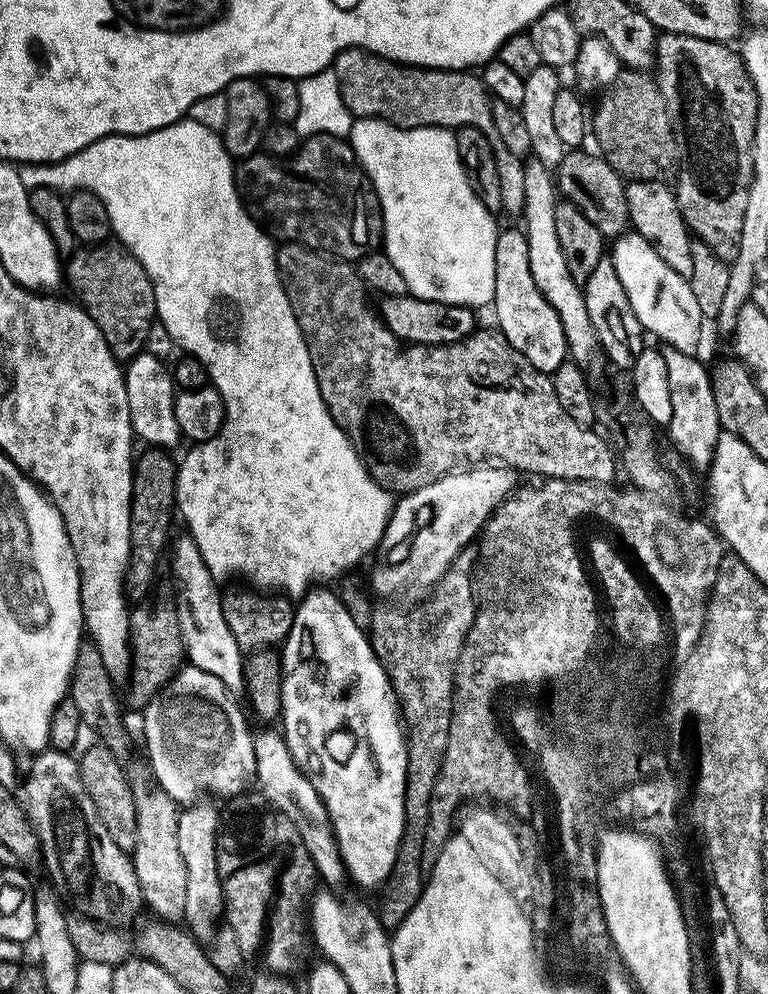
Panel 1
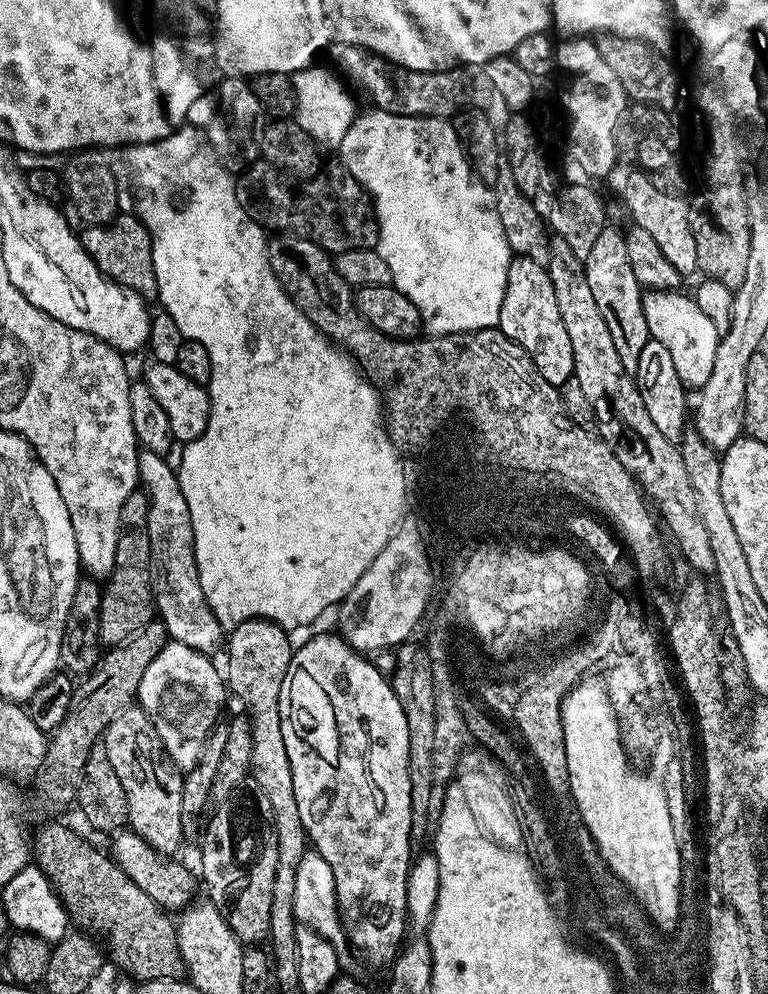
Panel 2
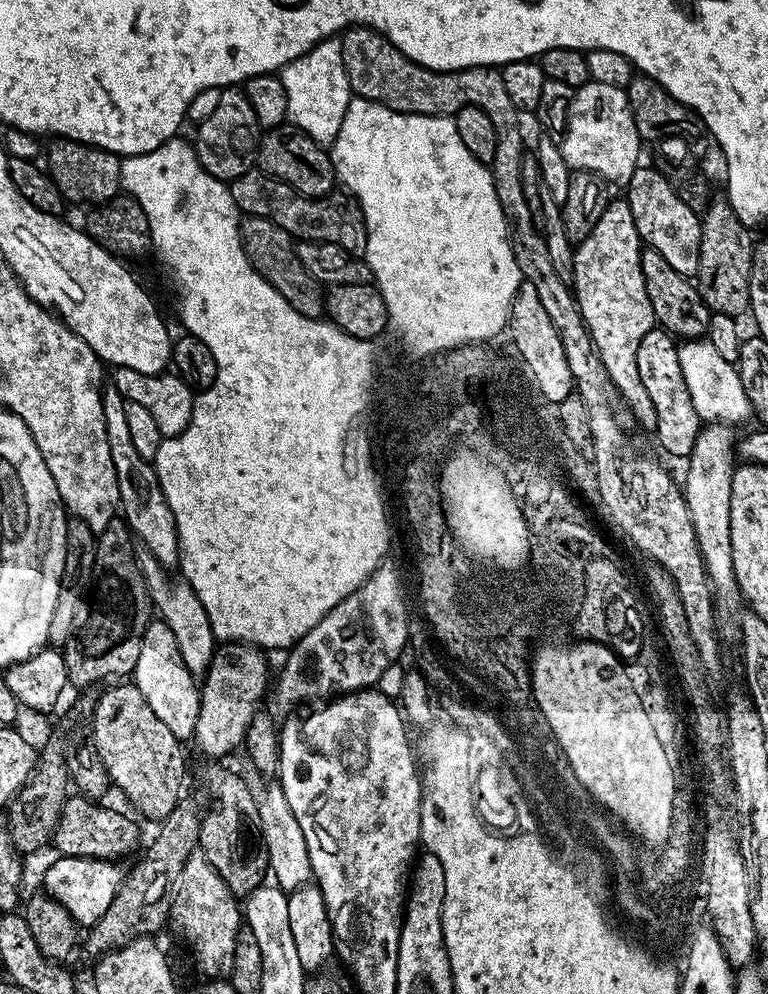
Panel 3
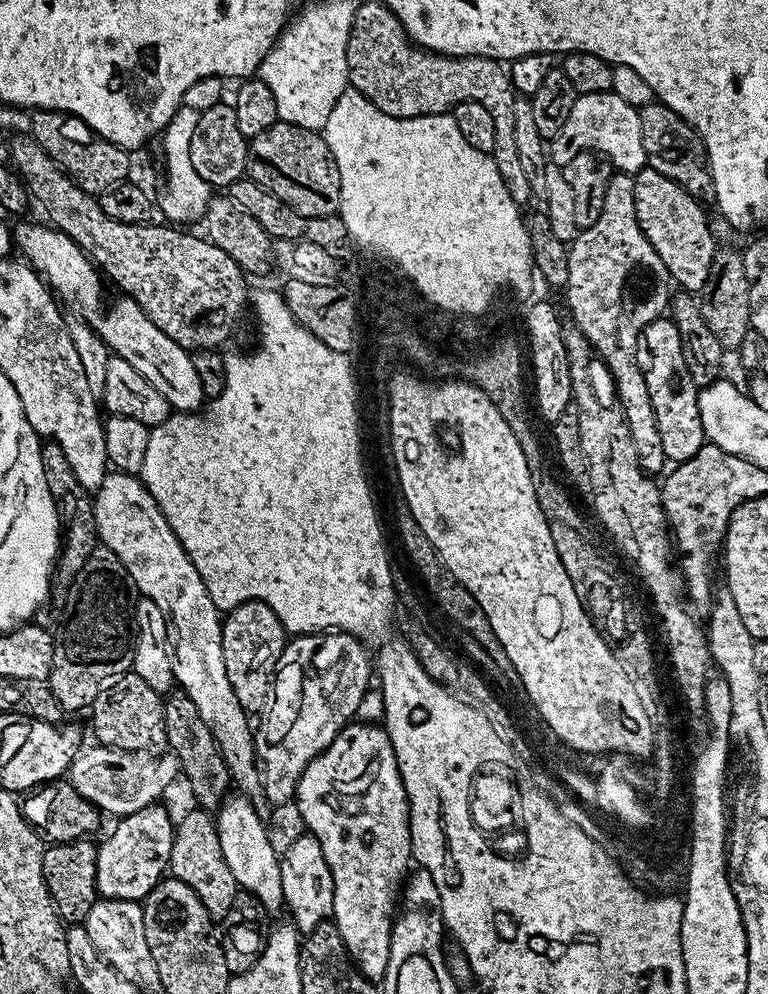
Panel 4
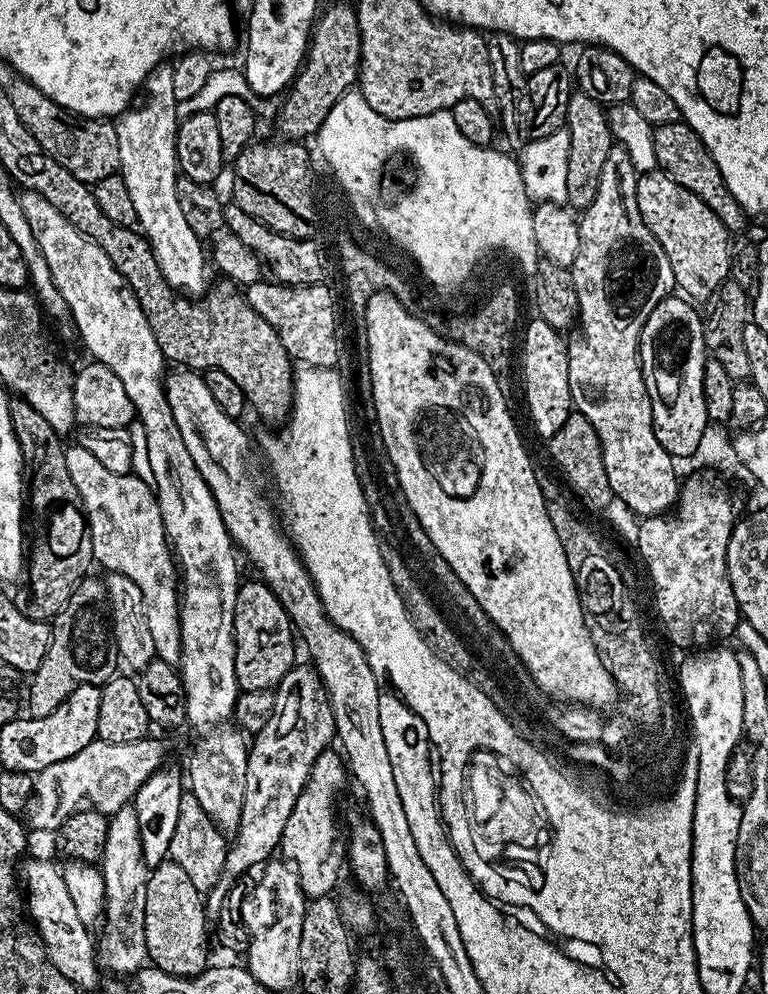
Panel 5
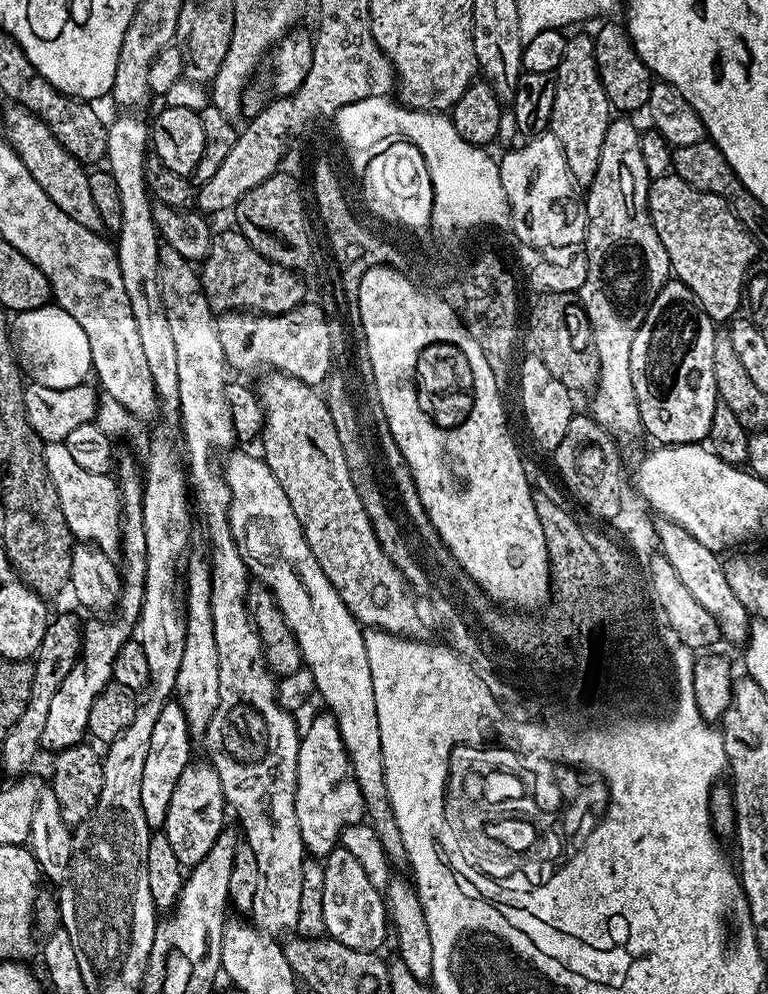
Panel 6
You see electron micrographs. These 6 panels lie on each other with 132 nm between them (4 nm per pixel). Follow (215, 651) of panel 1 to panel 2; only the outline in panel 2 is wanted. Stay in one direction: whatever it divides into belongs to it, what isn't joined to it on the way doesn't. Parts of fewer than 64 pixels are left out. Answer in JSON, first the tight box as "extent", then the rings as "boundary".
{"extent":[137,451,222,654],"boundary":[[[141,451],[137,455],[139,487],[148,498],[148,513],[146,514],[146,530],[150,550],[152,551],[152,590],[154,593],[154,608],[158,618],[163,622],[165,630],[171,639],[182,642],[194,650],[205,654],[211,653],[216,643],[221,643],[222,629],[214,618],[210,606],[206,602],[206,594],[202,594],[202,586],[198,582],[198,566],[194,558],[194,526],[190,522],[190,506],[186,506],[186,497],[182,494],[180,478],[175,467],[167,463],[165,457],[153,452]]]}

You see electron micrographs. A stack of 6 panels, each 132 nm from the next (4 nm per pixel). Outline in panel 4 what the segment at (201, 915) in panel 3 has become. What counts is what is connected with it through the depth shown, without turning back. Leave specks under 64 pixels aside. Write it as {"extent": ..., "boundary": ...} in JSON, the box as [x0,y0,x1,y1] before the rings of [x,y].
{"extent":[168,810,238,918],"boundary":[[[195,810],[186,815],[181,824],[175,825],[168,867],[173,877],[194,890],[212,918],[222,918],[235,904],[238,885],[234,874],[230,874],[230,866],[226,866],[226,858],[222,858],[216,826],[207,811]]]}

